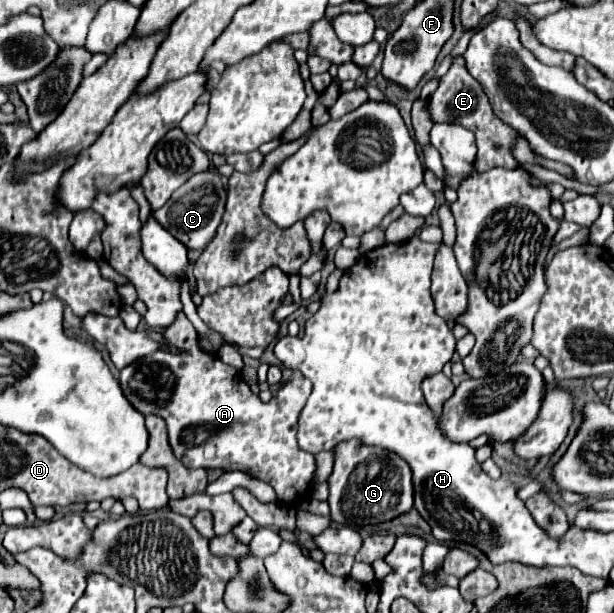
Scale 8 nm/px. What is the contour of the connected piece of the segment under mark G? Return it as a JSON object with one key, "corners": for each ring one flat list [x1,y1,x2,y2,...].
{"corners":[[358,440,340,442,334,448,334,470,328,482,332,484,332,500,328,498,328,504,332,508,332,520,340,526,360,528,386,522,408,512,414,504,412,472,408,464,388,450,364,446]]}

